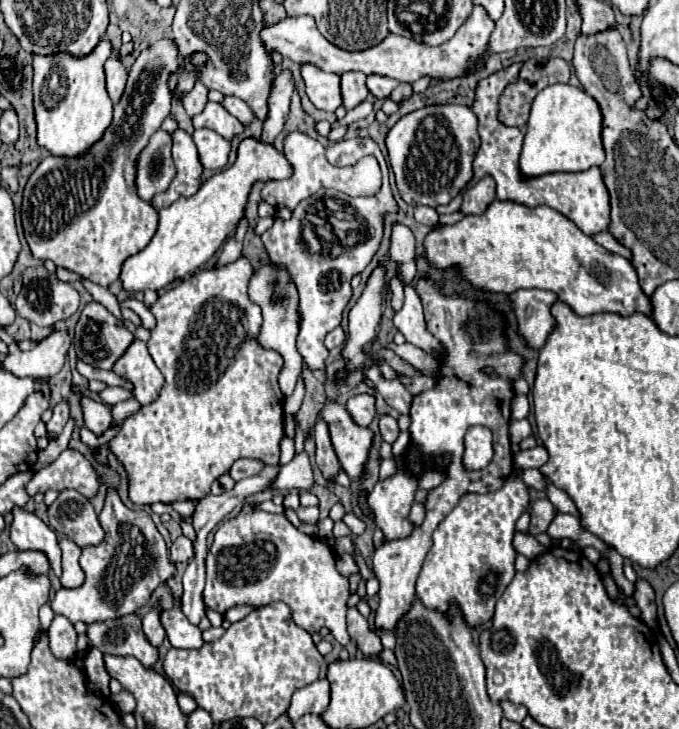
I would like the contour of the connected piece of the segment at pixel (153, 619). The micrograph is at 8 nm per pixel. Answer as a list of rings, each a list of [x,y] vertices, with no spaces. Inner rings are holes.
[[[160,608],[150,610],[150,612],[144,616],[144,620],[142,620],[144,636],[146,636],[148,642],[150,642],[152,646],[156,646],[156,648],[158,648],[158,646],[162,644],[162,640],[166,638],[164,628],[162,628],[162,624],[160,624],[160,620],[158,620],[158,612],[160,612]]]

